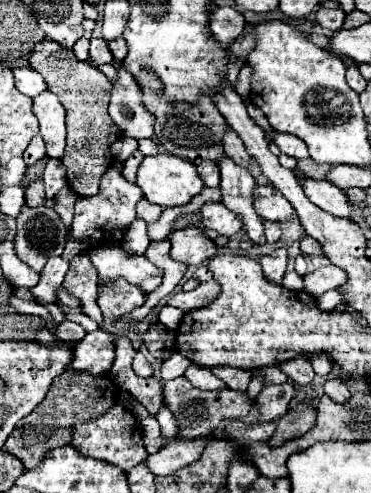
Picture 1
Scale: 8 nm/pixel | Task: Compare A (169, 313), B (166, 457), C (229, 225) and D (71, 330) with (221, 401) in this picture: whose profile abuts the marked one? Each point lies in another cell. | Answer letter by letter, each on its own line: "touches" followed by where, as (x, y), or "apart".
A: apart
B: touches (195, 438)
C: apart
D: apart

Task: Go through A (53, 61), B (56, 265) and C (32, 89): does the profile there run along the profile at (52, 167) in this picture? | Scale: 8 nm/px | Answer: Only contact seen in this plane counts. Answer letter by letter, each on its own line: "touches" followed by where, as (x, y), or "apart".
A: touches (66, 172)
B: apart
C: apart

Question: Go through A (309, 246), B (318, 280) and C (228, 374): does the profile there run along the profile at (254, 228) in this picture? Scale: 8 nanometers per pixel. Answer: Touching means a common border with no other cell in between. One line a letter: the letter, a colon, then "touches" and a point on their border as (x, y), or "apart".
A: apart
B: apart
C: apart

